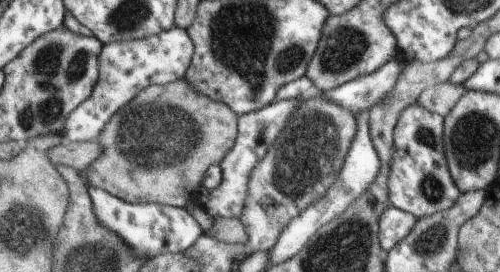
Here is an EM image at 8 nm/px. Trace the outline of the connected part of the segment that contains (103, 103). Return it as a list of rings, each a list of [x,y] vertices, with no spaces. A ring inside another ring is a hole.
[[[179,26],[149,36],[144,40],[131,40],[104,44],[100,55],[100,79],[92,96],[68,117],[61,133],[66,143],[99,140],[108,121],[120,109],[132,103],[144,89],[153,84],[165,85],[183,80],[196,53],[196,45],[188,30]]]

